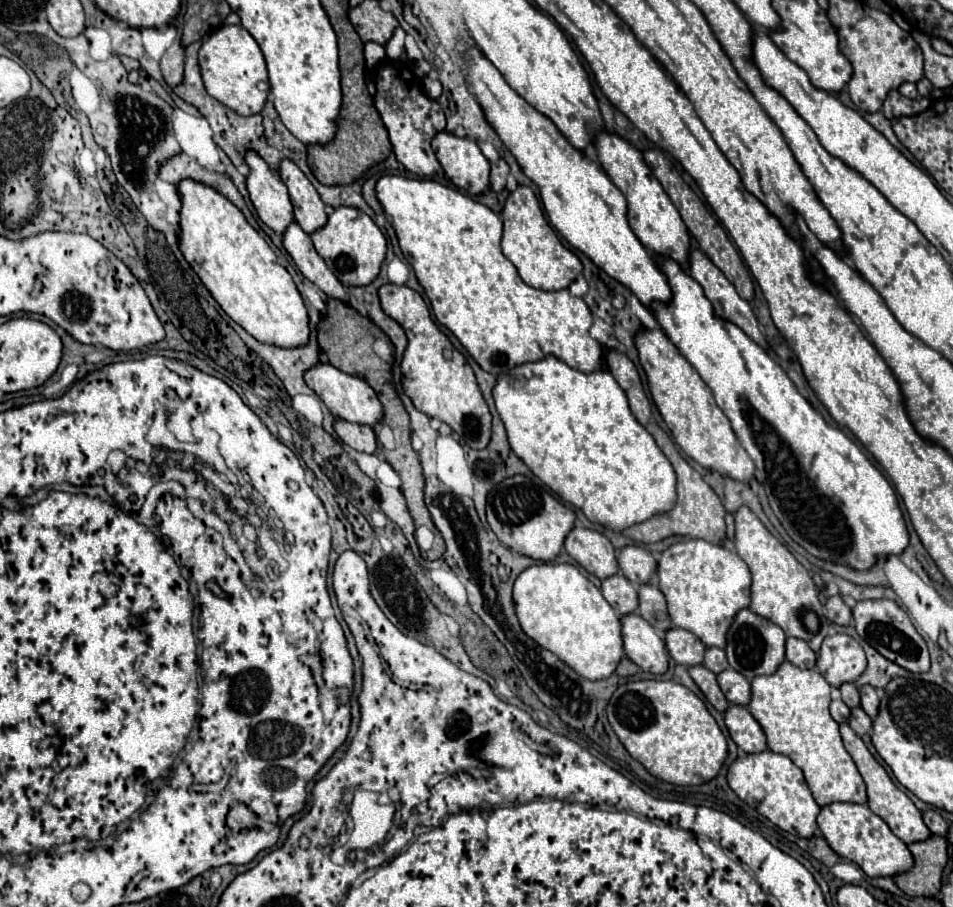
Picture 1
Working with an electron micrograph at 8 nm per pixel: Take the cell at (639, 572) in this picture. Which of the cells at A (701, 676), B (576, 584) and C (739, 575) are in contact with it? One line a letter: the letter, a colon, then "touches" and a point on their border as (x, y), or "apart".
A: apart
B: apart
C: touches (657, 567)

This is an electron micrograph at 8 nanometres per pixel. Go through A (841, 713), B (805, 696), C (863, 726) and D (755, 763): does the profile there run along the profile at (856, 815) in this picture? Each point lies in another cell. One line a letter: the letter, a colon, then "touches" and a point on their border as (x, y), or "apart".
A: apart
B: touches (845, 801)
C: apart
D: touches (816, 820)

